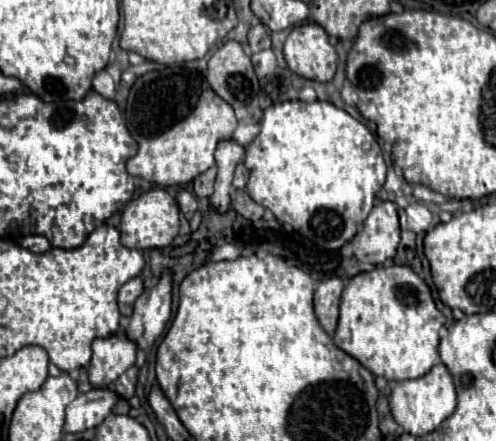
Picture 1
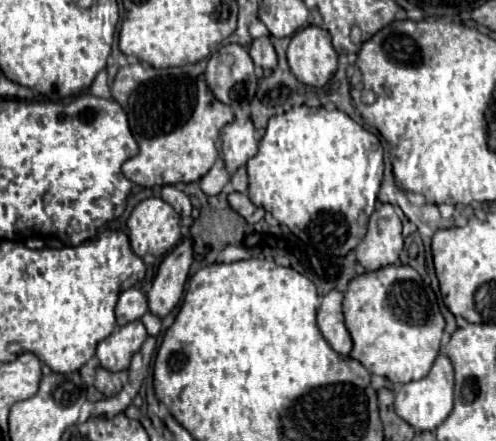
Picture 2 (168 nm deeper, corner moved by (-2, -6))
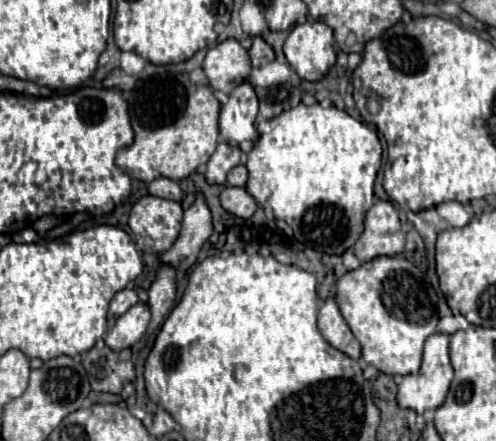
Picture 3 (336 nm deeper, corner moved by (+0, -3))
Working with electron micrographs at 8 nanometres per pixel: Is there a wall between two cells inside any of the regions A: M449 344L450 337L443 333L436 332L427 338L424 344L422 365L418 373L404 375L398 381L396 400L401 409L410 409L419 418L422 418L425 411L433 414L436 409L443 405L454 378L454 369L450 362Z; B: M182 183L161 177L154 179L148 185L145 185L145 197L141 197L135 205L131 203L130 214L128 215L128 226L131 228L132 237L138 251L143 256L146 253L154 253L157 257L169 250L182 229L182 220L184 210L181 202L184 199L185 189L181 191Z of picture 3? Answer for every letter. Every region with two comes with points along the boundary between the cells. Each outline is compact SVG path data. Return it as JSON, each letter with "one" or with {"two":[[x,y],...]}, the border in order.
{"A":"one","B":{"two":[[145,192],[174,200],[180,204]]}}

